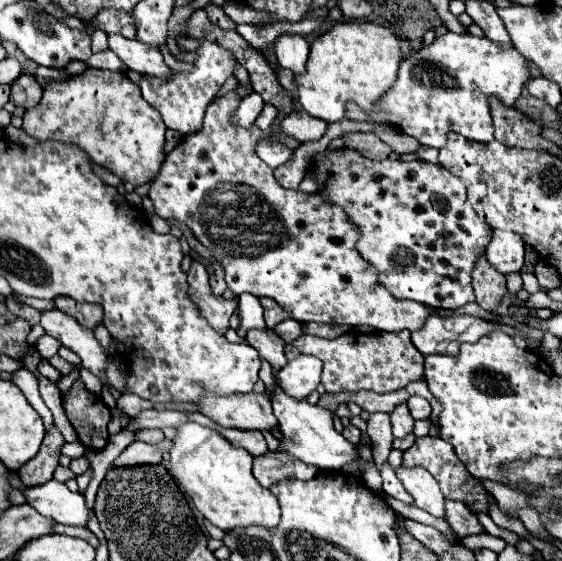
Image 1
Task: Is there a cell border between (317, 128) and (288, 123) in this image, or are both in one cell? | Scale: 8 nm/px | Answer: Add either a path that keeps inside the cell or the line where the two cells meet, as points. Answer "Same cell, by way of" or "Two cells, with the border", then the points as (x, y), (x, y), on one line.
Same cell, by way of (303, 127)

